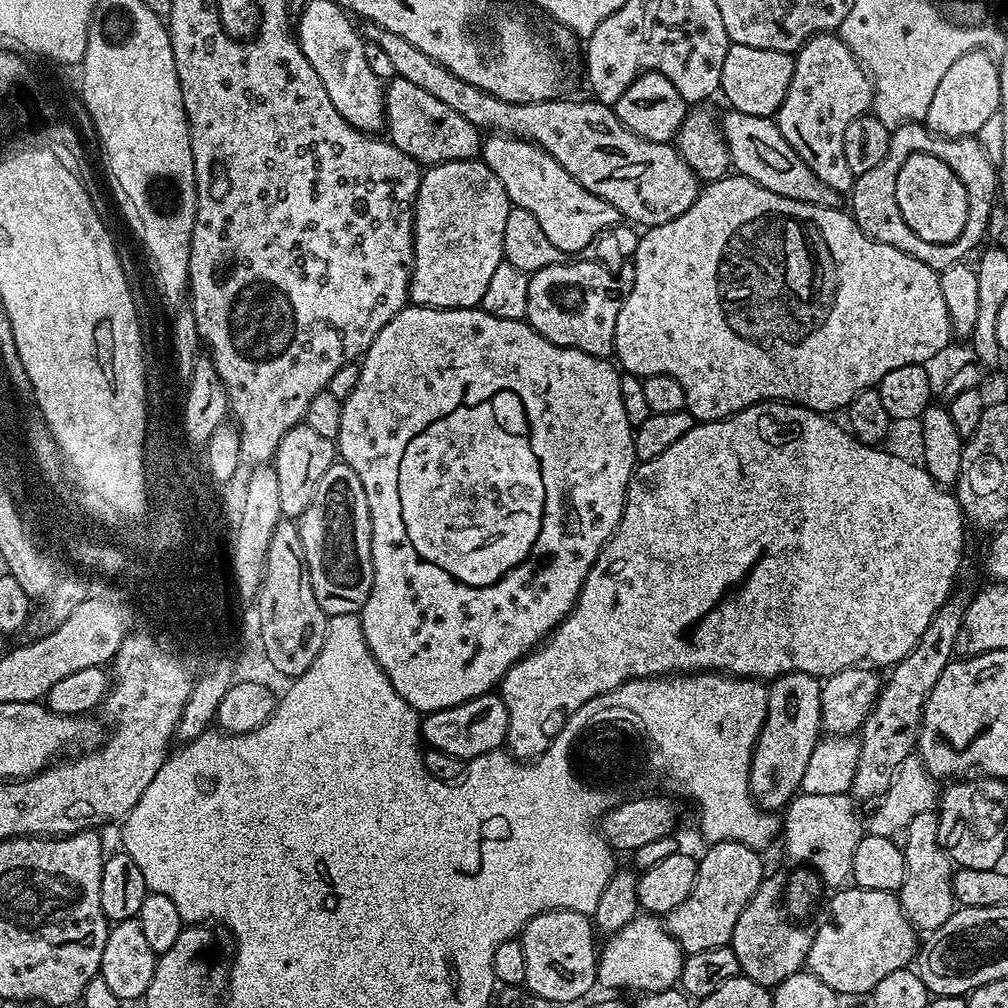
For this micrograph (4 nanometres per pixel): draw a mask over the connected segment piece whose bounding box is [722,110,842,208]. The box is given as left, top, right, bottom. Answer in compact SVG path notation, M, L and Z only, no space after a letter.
M733 110L726 112L722 116L722 131L731 154L731 165L739 175L746 176L771 193L788 197L792 201L804 201L807 204L822 205L824 208L835 208L841 203L841 195L822 183L806 166L806 162L801 160L801 156L789 146L775 119L747 116Z

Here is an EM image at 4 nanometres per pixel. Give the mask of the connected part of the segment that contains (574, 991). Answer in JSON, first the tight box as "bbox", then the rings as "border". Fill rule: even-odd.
{"bbox":[519,909,598,1006],"border":[[[556,909],[538,914],[524,927],[519,937],[522,954],[526,954],[527,991],[538,998],[546,998],[554,1006],[572,1004],[580,1000],[592,987],[597,987],[598,942],[592,937],[594,924],[580,912]]]}

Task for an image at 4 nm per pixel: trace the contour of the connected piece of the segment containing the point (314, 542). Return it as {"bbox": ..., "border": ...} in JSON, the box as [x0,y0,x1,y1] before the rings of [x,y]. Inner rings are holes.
{"bbox":[298,462,376,617],"border":[[[337,462],[326,470],[310,506],[298,518],[298,527],[304,565],[308,567],[318,606],[322,606],[328,617],[360,613],[366,606],[366,598],[370,598],[376,571],[372,565],[370,502],[366,502],[366,490],[362,490],[358,474],[348,464]]]}

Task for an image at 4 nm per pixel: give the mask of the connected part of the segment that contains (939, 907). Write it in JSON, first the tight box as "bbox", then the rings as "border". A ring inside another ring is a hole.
{"bbox":[899,811,958,934],"border":[[[935,811],[918,814],[902,833],[906,878],[899,890],[900,908],[917,933],[931,934],[950,918],[958,905],[952,889],[954,865],[938,840],[938,815]]]}

